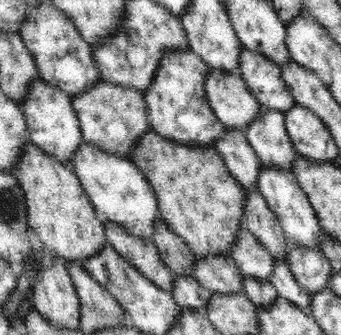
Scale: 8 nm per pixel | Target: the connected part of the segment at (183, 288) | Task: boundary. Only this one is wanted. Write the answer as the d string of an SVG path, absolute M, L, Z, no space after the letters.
M174 276L172 296L183 309L195 309L201 315L208 315L208 303L212 293L199 284L194 277Z

